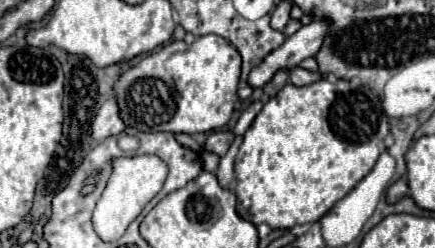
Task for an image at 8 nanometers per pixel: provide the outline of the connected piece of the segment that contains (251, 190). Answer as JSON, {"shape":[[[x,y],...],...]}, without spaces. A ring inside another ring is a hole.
{"shape":[[[321,79],[321,81],[315,81],[311,85],[305,85],[305,87],[297,87],[293,83],[287,83],[275,97],[271,97],[263,109],[259,111],[259,115],[253,119],[251,127],[247,129],[247,133],[243,135],[243,143],[239,147],[239,153],[235,157],[235,179],[237,179],[237,185],[235,185],[235,193],[237,193],[237,213],[255,223],[255,225],[269,225],[271,229],[293,229],[295,225],[303,225],[303,223],[315,223],[319,221],[337,201],[341,201],[377,163],[379,155],[385,151],[385,135],[389,133],[389,119],[381,107],[381,99],[365,85],[357,85],[353,81],[345,81],[345,79],[339,79],[337,83],[331,83],[327,79]]]}

